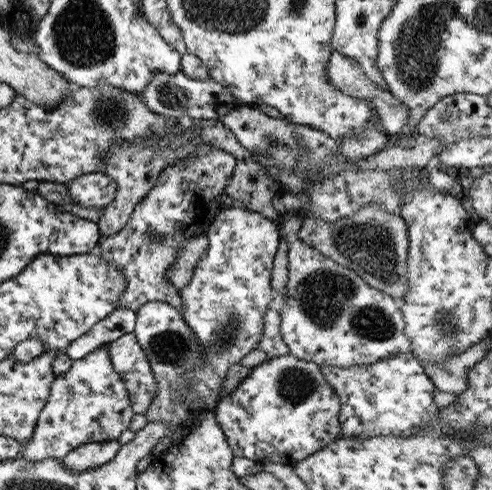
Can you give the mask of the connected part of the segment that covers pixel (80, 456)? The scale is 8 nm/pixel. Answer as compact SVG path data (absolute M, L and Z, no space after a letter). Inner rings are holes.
M117 440L88 443L71 450L63 456L64 468L70 472L86 472L110 462L120 450L122 444Z

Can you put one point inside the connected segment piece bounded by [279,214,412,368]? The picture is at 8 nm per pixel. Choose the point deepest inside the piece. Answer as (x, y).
(330, 316)

